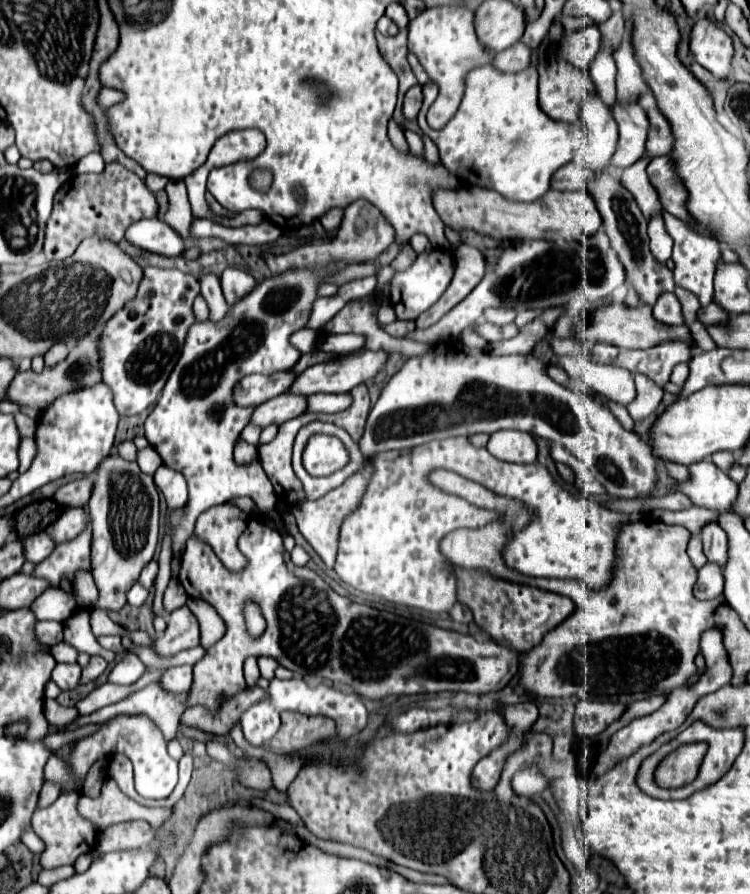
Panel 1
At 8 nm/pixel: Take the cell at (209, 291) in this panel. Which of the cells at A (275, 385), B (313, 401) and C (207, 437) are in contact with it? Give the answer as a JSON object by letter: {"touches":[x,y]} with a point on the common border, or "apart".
{"A":"apart","B":"apart","C":{"touches":[222,318]}}

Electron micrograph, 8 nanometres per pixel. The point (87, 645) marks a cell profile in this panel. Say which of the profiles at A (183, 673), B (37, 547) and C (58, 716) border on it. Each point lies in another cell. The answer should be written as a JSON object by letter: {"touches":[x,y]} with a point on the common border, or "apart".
{"A":"apart","B":"apart","C":"apart"}

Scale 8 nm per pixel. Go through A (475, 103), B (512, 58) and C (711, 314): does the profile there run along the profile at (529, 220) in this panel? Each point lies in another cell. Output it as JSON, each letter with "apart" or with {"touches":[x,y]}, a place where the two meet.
{"A":{"touches":[503,195]},"B":"apart","C":"apart"}

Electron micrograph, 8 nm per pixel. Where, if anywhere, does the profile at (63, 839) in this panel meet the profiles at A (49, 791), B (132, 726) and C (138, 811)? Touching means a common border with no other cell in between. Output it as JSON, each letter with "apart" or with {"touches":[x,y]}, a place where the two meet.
{"A":{"touches":[50,804]},"B":{"touches":[70,790]},"C":{"touches":[84,817]}}

